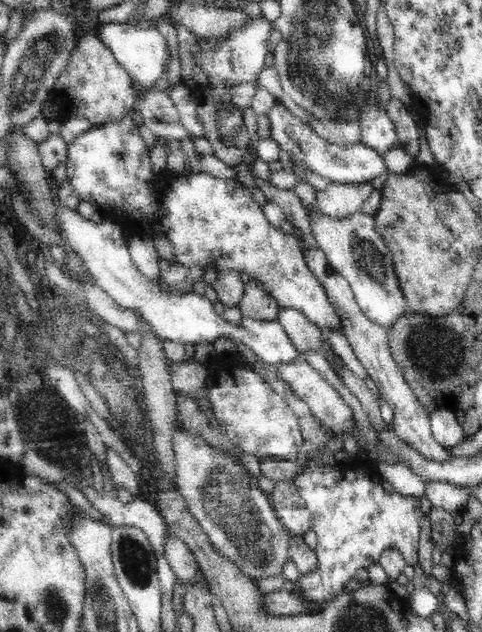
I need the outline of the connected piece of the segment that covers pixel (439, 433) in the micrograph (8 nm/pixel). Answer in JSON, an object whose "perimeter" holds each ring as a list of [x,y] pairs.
{"perimeter":[[[432,408],[430,413],[430,429],[435,440],[443,448],[452,450],[454,446],[466,438],[461,427],[461,415],[445,408]]]}

